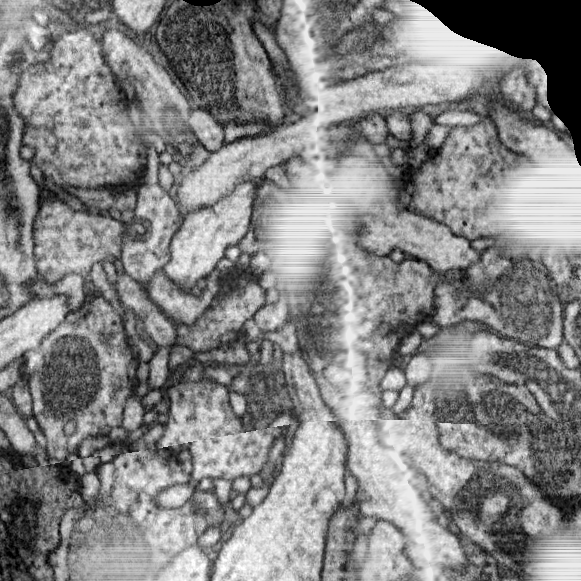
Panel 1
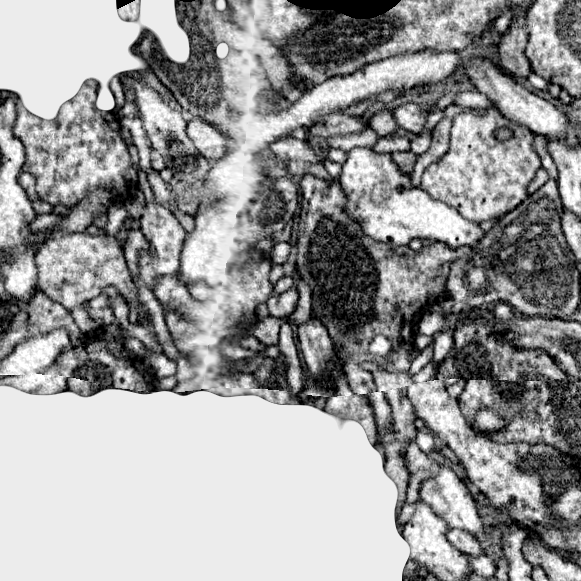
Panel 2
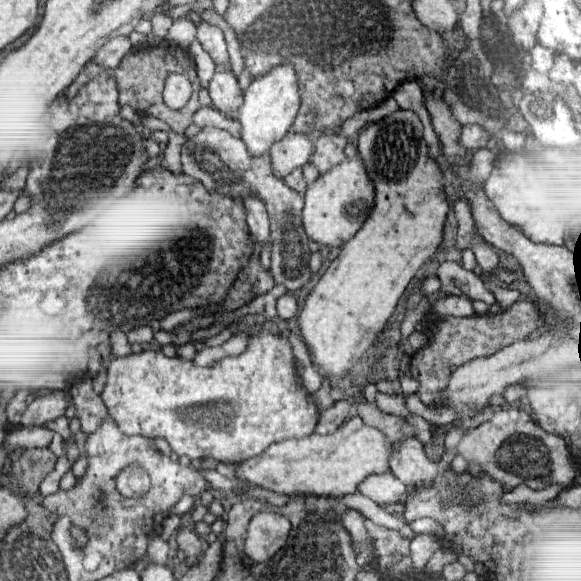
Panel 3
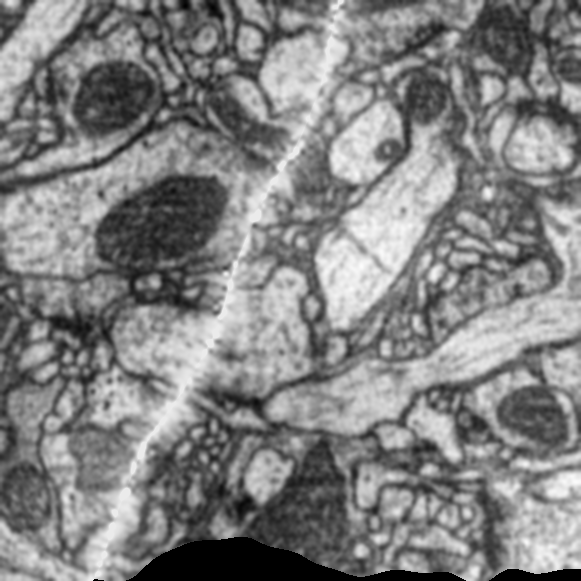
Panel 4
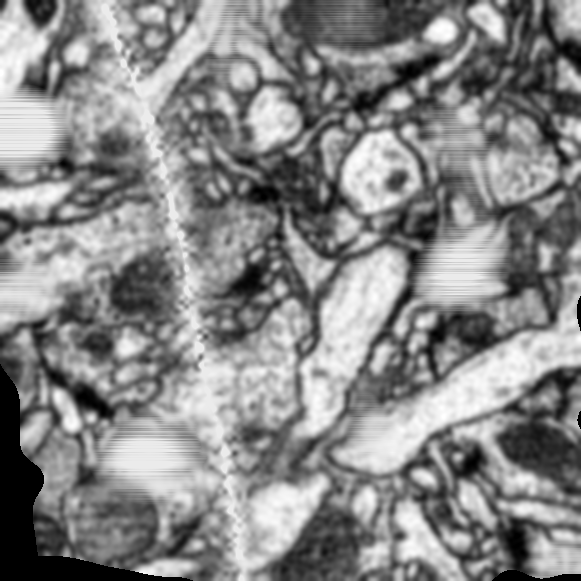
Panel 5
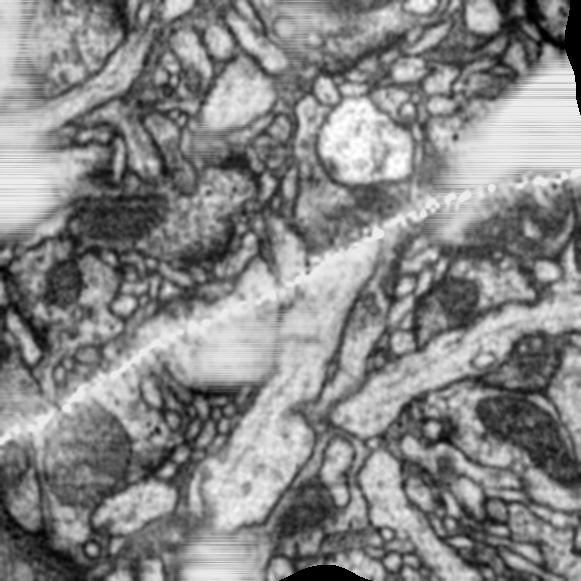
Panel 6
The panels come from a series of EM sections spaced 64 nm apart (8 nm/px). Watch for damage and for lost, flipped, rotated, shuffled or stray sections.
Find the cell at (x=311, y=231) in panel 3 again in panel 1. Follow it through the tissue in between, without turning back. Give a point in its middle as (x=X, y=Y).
(x=386, y=227)

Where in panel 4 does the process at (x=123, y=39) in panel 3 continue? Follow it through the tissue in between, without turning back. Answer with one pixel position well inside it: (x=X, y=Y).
(x=135, y=1)

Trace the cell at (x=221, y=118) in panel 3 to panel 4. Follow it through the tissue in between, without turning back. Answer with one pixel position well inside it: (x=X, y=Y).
(x=224, y=65)

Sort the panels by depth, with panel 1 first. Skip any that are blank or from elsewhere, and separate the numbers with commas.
1, 2, 6, 5, 4, 3

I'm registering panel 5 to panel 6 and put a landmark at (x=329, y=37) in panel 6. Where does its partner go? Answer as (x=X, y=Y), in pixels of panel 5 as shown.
(x=349, y=68)

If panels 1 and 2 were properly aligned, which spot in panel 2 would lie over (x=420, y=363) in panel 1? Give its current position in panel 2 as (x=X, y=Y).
(x=443, y=346)

